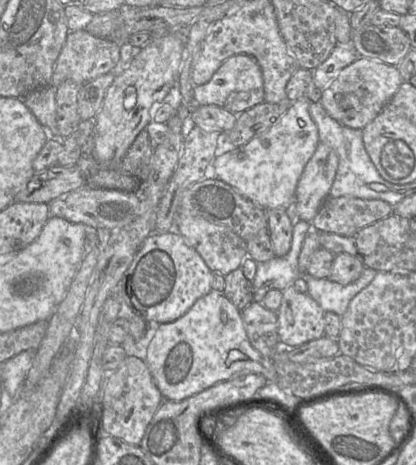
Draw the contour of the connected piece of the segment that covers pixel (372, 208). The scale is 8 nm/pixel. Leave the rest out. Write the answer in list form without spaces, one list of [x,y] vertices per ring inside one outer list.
[[[349,196],[328,198],[311,222],[312,230],[350,237],[359,230],[385,219],[394,208],[382,200]]]

